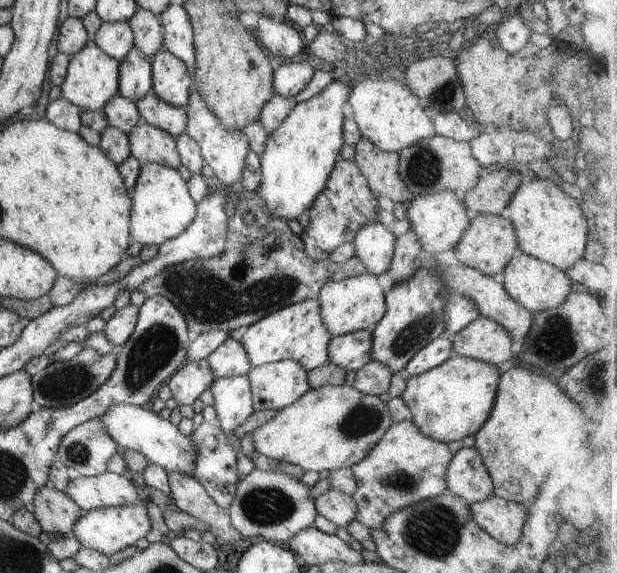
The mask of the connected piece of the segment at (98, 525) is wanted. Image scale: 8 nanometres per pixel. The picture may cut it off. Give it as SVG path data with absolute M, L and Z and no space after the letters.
M145 502L138 505L125 505L124 507L96 508L85 512L72 527L69 536L76 537L82 547L98 551L111 557L130 545L135 545L139 539L146 536L152 527Z

